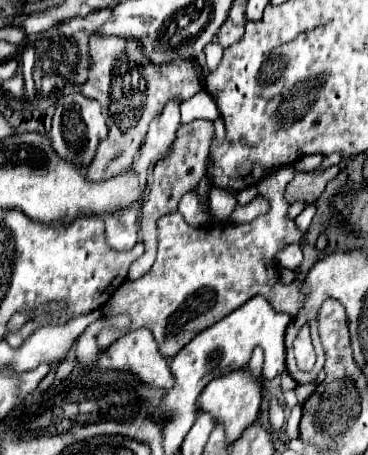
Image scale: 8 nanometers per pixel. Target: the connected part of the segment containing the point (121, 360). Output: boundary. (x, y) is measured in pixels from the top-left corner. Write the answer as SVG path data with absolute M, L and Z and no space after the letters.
M148 328L132 330L120 336L106 352L98 352L98 364L110 370L128 370L142 382L156 388L172 388L174 378L170 374L166 358L158 352L158 342Z

